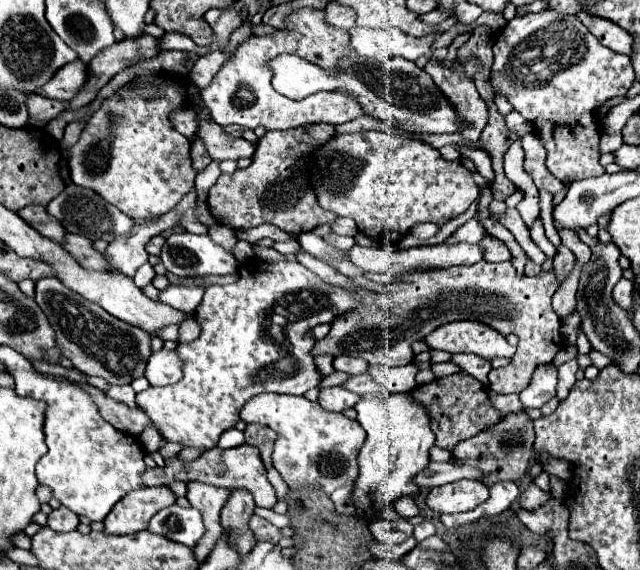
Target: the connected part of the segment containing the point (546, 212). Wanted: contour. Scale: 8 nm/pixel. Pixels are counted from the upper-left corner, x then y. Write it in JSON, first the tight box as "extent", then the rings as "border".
{"extent":[538,189,562,246],"border":[[[538,189],[539,192],[539,207],[540,207],[540,217],[542,219],[545,234],[553,245],[560,246],[562,245],[559,234],[557,233],[554,223],[553,223],[553,195],[545,190]]]}

